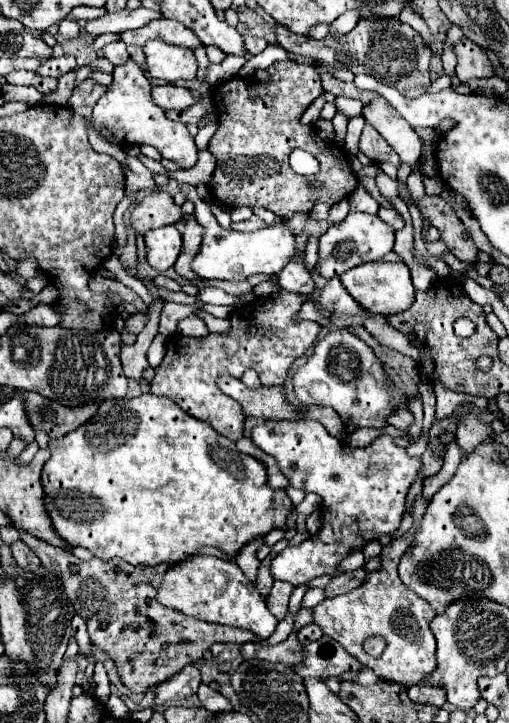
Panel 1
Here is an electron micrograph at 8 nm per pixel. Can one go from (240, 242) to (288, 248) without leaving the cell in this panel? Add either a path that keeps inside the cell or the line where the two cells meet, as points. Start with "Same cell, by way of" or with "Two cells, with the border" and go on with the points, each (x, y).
Same cell, by way of (264, 250)

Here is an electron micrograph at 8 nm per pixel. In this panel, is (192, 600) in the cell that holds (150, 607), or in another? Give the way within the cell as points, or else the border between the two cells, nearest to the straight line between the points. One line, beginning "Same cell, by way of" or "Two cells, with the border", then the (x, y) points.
Two cells, with the border (164, 577), (162, 586), (157, 594), (158, 601), (162, 605), (173, 607), (178, 611), (182, 611), (182, 613), (196, 617), (196, 619), (210, 622)

